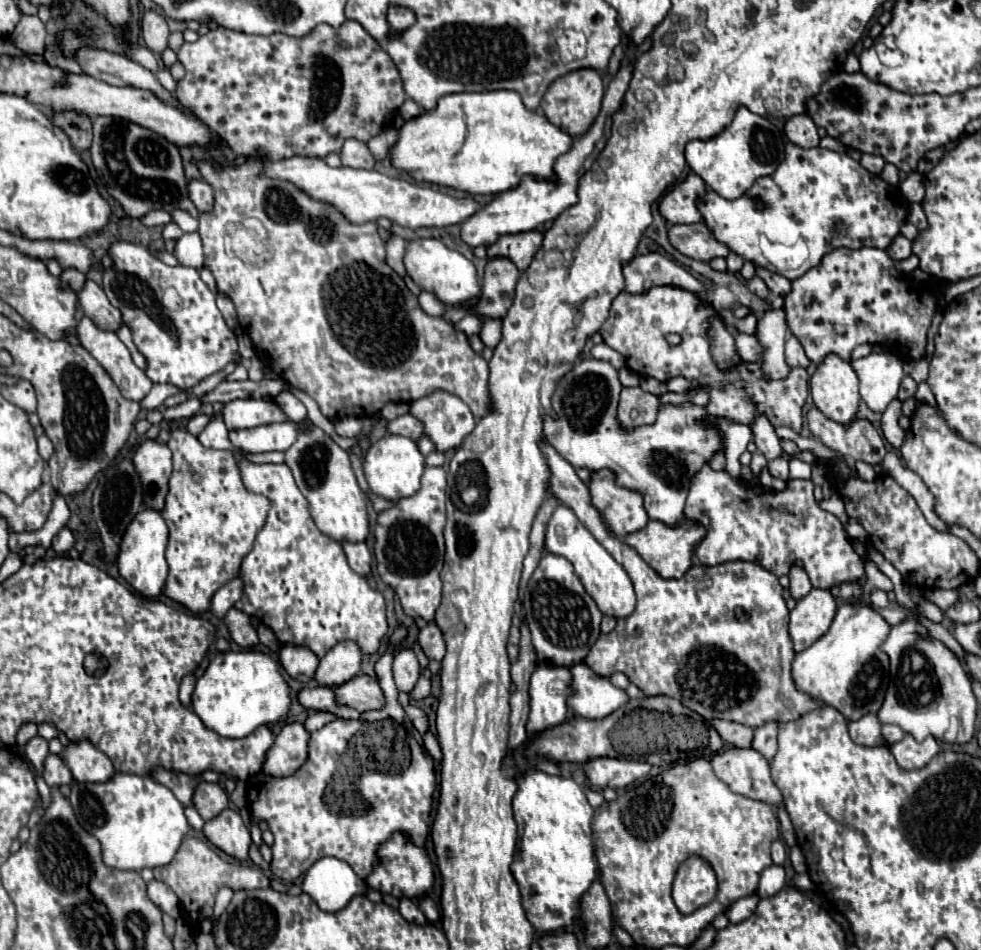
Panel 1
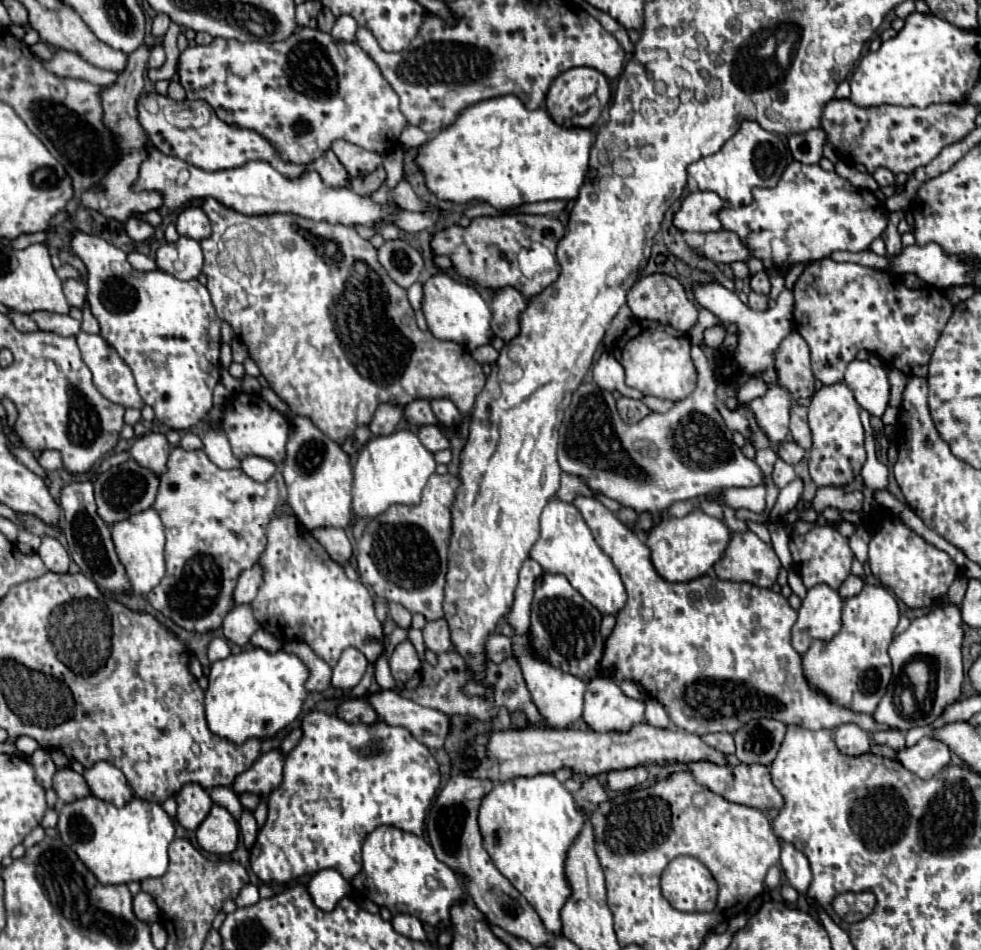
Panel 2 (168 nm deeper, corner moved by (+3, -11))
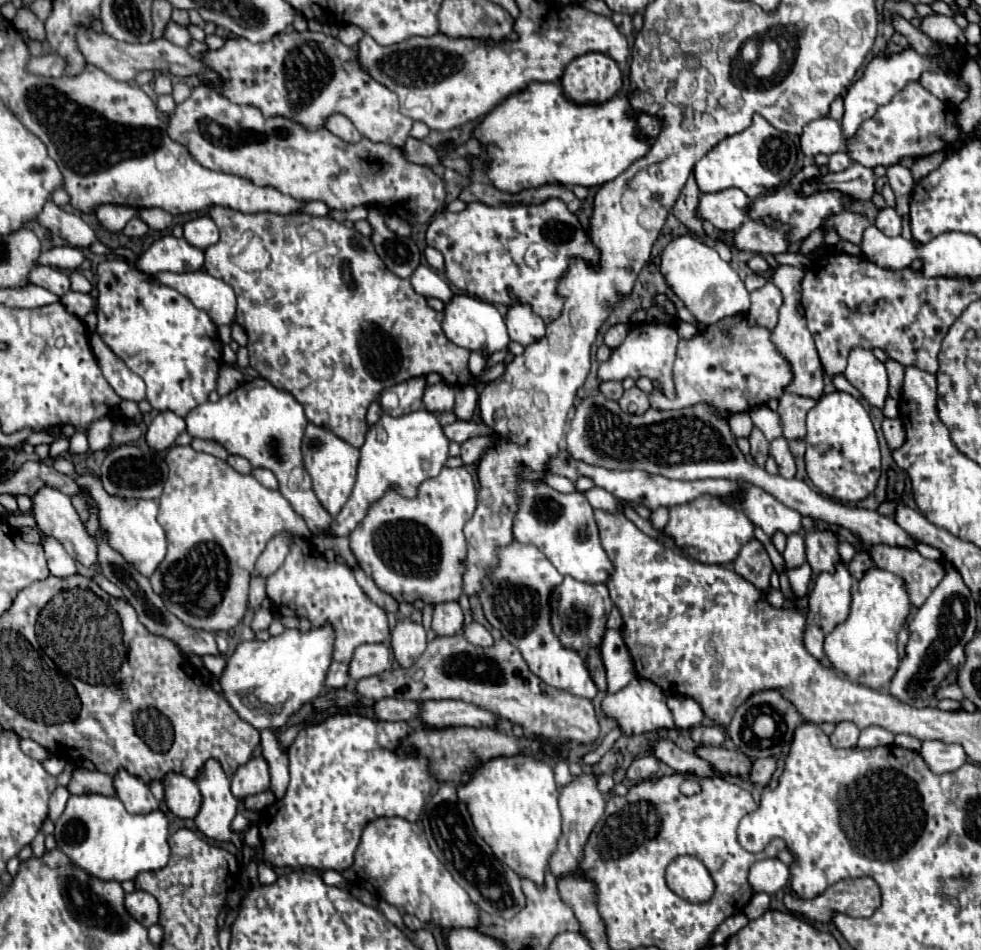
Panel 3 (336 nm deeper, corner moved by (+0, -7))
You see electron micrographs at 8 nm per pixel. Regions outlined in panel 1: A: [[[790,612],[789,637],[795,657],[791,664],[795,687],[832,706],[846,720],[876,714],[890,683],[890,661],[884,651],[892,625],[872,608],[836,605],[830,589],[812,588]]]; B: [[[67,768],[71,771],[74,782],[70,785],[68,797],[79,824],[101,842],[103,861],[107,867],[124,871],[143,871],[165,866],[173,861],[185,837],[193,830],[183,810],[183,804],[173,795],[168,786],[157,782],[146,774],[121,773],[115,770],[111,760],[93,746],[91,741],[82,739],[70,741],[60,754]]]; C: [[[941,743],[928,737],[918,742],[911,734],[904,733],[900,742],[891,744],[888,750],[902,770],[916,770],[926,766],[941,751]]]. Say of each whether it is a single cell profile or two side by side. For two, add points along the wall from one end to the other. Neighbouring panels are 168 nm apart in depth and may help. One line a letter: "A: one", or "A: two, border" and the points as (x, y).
A: two, border (838, 607), (826, 632), (805, 649), (795, 653)
B: two, border (115, 770), (107, 781), (74, 781)
C: one

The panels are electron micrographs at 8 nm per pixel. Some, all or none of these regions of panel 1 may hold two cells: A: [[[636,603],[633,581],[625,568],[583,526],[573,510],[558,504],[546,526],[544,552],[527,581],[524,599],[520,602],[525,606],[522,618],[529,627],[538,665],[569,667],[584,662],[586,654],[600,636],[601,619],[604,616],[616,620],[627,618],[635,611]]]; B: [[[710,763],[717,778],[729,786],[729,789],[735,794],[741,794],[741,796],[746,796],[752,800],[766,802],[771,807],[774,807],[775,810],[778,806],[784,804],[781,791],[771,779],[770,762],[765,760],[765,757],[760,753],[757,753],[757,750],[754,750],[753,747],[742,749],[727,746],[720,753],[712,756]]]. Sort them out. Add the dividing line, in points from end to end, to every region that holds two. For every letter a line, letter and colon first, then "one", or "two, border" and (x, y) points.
A: two, border (544, 551), (562, 555), (572, 565), (584, 591), (604, 615)
B: one

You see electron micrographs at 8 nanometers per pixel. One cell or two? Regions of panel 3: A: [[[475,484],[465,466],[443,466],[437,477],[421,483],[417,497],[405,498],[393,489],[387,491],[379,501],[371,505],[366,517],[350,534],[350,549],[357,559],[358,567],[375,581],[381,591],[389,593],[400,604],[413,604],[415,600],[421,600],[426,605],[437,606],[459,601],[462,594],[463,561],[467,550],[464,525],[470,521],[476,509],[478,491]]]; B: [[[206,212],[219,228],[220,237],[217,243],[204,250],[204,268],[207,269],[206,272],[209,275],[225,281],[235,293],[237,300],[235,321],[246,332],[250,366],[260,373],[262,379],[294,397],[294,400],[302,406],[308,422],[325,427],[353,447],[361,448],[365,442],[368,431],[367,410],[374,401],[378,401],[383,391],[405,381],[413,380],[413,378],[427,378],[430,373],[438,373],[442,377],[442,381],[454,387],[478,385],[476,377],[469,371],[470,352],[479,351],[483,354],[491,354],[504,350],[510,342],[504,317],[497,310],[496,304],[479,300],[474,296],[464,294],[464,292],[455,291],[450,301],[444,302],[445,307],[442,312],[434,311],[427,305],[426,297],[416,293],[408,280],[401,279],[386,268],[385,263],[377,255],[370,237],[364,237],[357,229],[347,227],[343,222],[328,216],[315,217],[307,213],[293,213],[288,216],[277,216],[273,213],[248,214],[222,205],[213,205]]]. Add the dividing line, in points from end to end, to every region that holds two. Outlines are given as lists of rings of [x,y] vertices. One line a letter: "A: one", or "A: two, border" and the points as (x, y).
A: one
B: two, border (442, 312), (440, 322), (442, 332), (455, 344), (470, 351)

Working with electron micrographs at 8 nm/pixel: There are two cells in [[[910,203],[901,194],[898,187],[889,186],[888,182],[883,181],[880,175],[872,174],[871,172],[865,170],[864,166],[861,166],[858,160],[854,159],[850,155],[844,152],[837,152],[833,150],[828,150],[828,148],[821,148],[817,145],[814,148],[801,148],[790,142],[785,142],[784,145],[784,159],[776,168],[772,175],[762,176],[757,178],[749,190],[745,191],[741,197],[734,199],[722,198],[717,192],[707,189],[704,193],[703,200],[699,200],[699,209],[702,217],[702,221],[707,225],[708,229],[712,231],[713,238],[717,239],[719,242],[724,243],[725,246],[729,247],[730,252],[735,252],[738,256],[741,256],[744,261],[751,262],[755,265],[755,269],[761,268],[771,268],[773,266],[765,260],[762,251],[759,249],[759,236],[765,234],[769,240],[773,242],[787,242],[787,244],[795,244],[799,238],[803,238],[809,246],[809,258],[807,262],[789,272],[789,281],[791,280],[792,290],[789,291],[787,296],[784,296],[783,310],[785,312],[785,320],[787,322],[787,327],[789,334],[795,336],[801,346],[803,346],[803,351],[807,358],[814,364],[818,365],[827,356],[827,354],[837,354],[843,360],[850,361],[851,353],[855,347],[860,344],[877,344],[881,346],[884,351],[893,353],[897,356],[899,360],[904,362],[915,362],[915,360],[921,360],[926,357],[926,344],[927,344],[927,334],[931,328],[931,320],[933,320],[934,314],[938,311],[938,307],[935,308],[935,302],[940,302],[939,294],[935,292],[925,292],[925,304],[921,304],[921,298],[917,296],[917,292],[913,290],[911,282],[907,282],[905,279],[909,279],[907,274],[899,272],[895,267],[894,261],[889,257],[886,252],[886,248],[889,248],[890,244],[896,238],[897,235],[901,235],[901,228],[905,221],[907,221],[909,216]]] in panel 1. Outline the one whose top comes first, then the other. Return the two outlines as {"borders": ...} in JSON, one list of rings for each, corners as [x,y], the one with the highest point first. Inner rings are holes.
{"borders":[[[[785,142],[784,159],[772,175],[757,178],[749,190],[741,197],[734,199],[722,198],[717,192],[707,189],[703,200],[699,200],[699,209],[702,221],[712,231],[713,238],[729,247],[730,252],[735,252],[744,261],[751,262],[755,269],[771,268],[773,266],[765,260],[759,249],[759,236],[765,234],[773,242],[787,242],[795,244],[803,238],[809,246],[807,262],[789,272],[789,281],[803,276],[805,272],[818,266],[824,256],[838,250],[861,249],[873,247],[886,250],[896,238],[901,235],[901,228],[909,216],[910,203],[901,194],[898,187],[889,186],[880,175],[872,174],[861,166],[858,160],[844,152],[828,150],[817,145],[814,148],[801,148],[790,142]]],[[[873,247],[861,249],[840,248],[829,252],[818,266],[805,272],[803,276],[792,280],[792,290],[784,296],[783,310],[789,334],[795,336],[807,358],[818,365],[827,354],[837,354],[843,360],[850,361],[851,353],[860,344],[877,344],[884,351],[893,353],[899,360],[915,362],[926,357],[927,334],[931,320],[938,311],[935,302],[940,302],[939,294],[925,292],[925,304],[913,290],[907,274],[899,272],[886,250]]]]}

